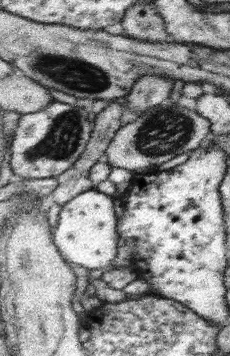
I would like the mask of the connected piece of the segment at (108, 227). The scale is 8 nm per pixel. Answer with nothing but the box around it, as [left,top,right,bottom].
[53,188,119,270]

